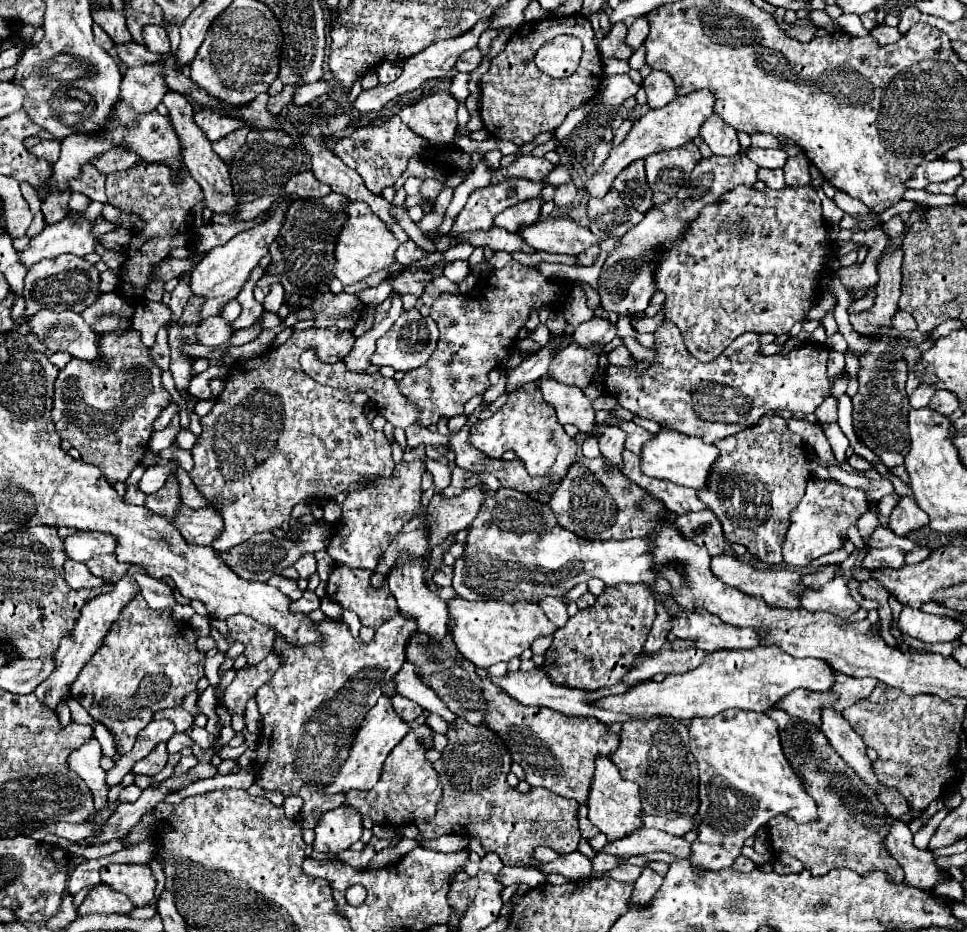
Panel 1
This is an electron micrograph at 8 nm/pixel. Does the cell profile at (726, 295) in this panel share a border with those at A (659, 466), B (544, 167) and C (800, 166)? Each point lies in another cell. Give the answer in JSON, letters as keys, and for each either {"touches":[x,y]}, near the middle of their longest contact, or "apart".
{"A":"apart","B":"apart","C":{"touches":[798,186]}}

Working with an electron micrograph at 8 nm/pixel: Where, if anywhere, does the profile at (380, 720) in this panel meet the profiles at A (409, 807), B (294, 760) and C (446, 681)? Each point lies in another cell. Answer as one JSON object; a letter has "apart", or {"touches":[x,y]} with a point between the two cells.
{"A":{"touches":[381,768]},"B":{"touches":[348,753]},"C":"apart"}

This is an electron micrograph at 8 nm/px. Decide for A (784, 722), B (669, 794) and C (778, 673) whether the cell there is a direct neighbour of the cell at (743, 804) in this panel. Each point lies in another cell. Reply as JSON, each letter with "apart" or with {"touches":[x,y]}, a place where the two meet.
{"A":{"touches":[800,780]},"B":{"touches":[697,768]},"C":{"touches":[725,710]}}

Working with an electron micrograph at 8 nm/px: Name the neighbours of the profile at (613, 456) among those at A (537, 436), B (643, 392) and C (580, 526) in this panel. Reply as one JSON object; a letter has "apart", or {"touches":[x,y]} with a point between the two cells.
{"A":"apart","B":"apart","C":{"touches":[608,461]}}

